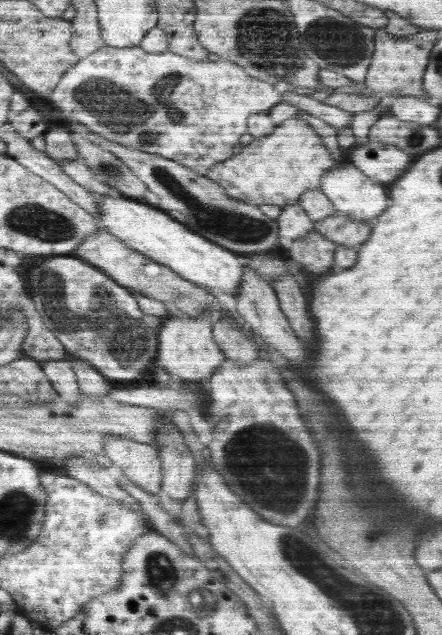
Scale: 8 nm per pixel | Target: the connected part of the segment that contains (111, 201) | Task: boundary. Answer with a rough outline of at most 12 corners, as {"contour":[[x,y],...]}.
{"contour":[[98,196],[98,223],[188,281],[236,297],[249,257],[166,212]]}

